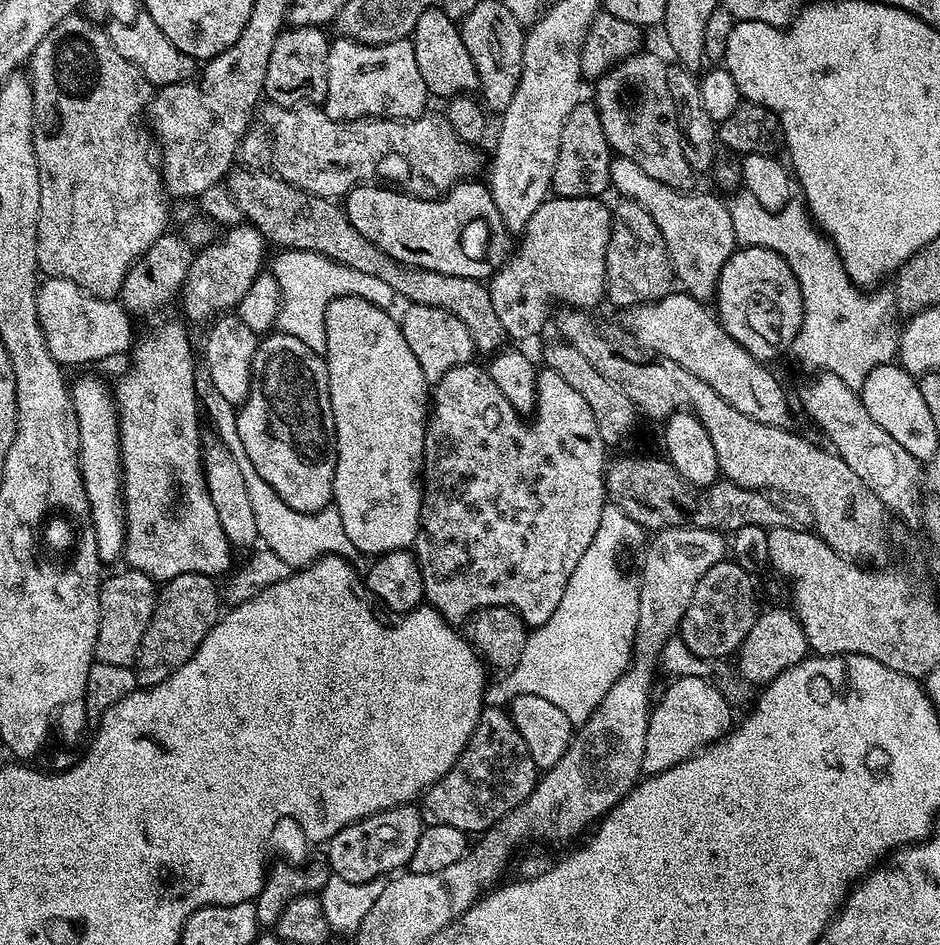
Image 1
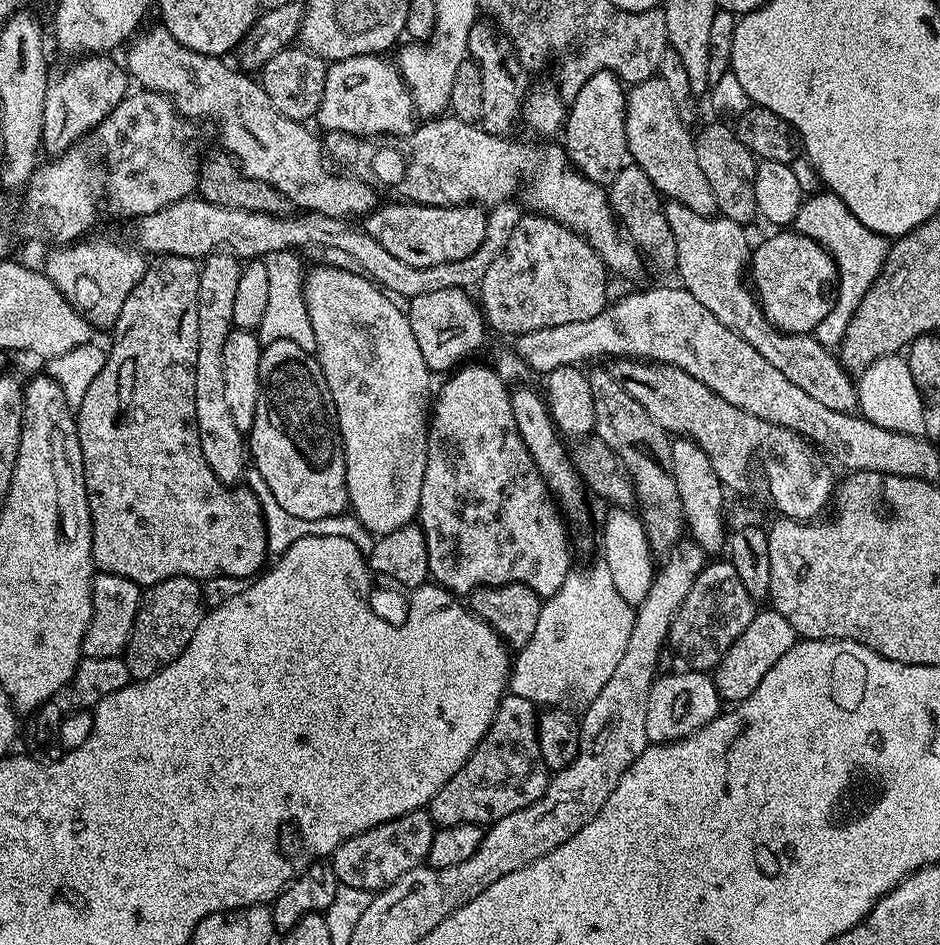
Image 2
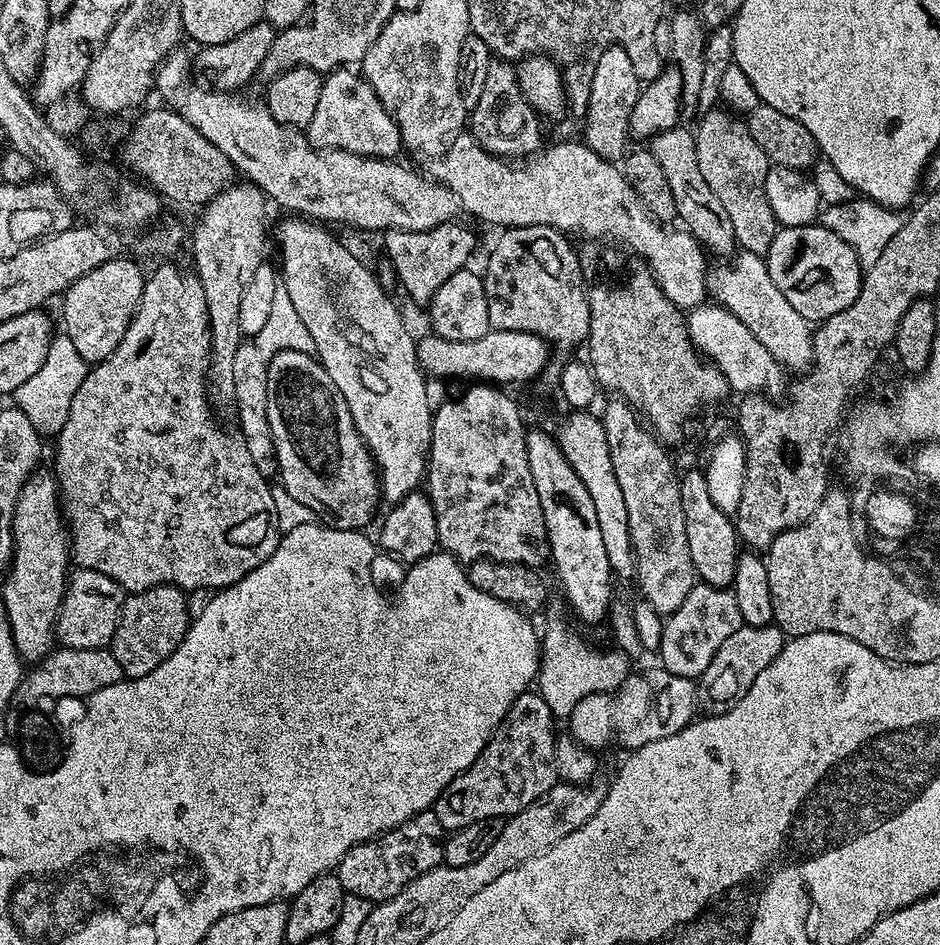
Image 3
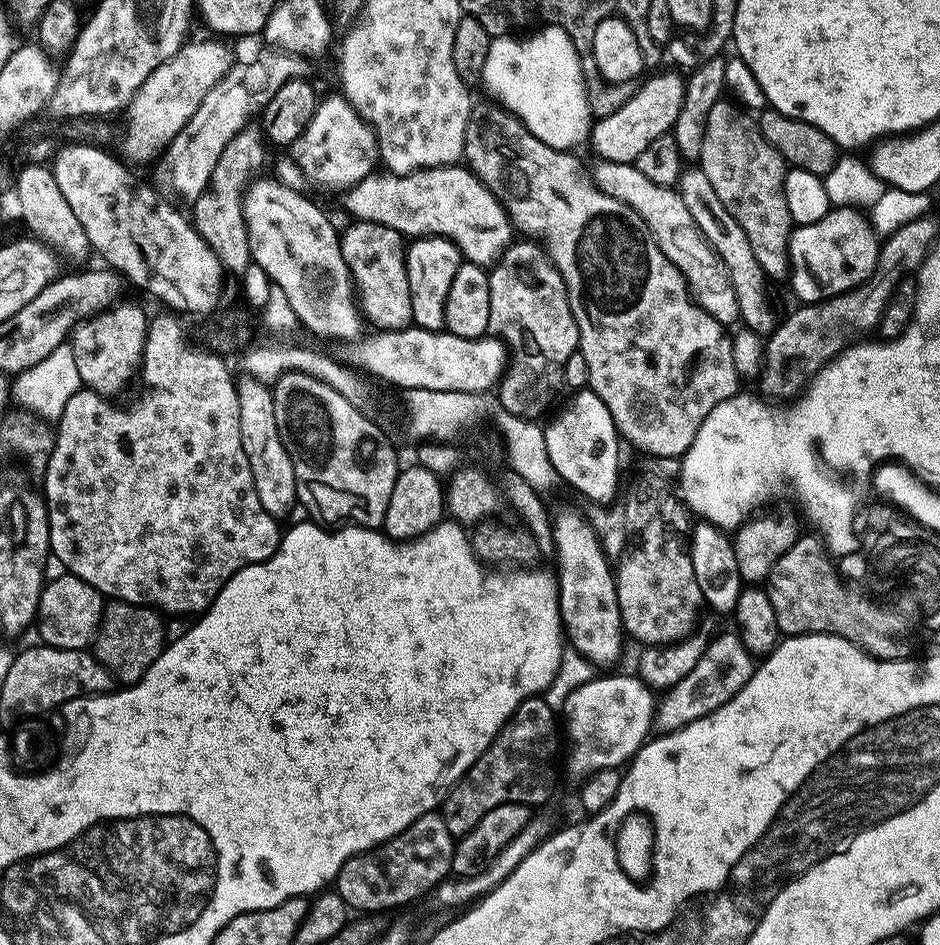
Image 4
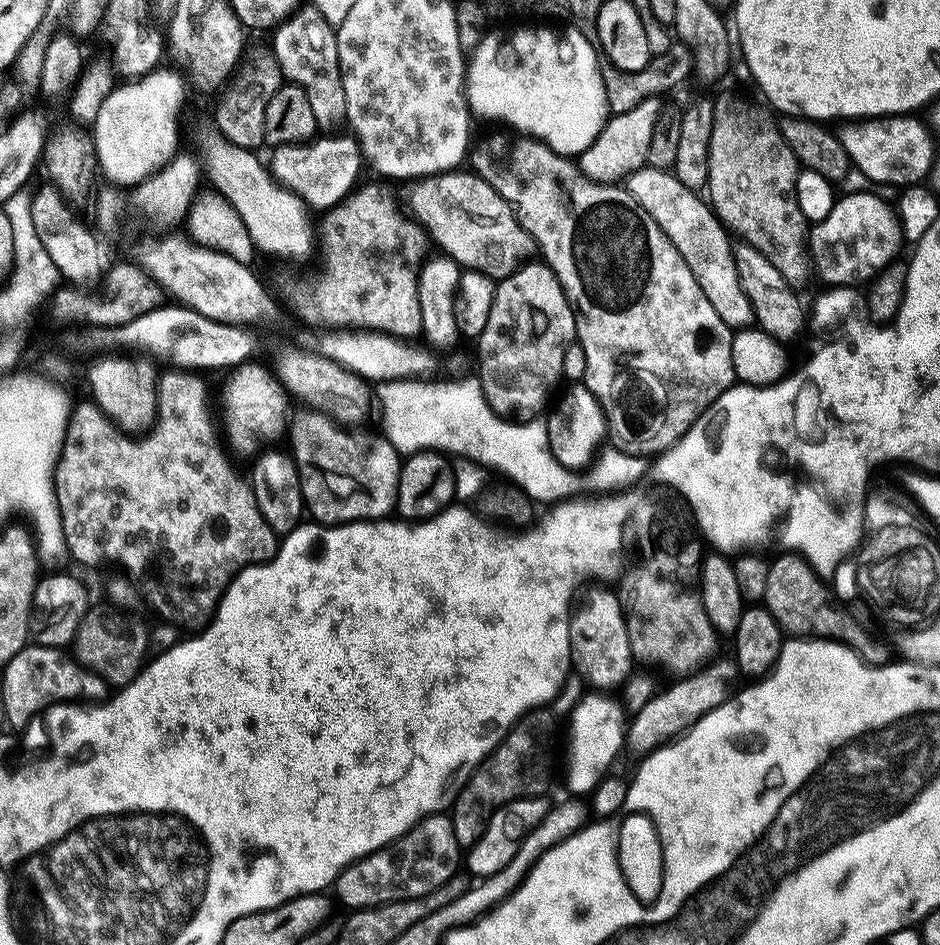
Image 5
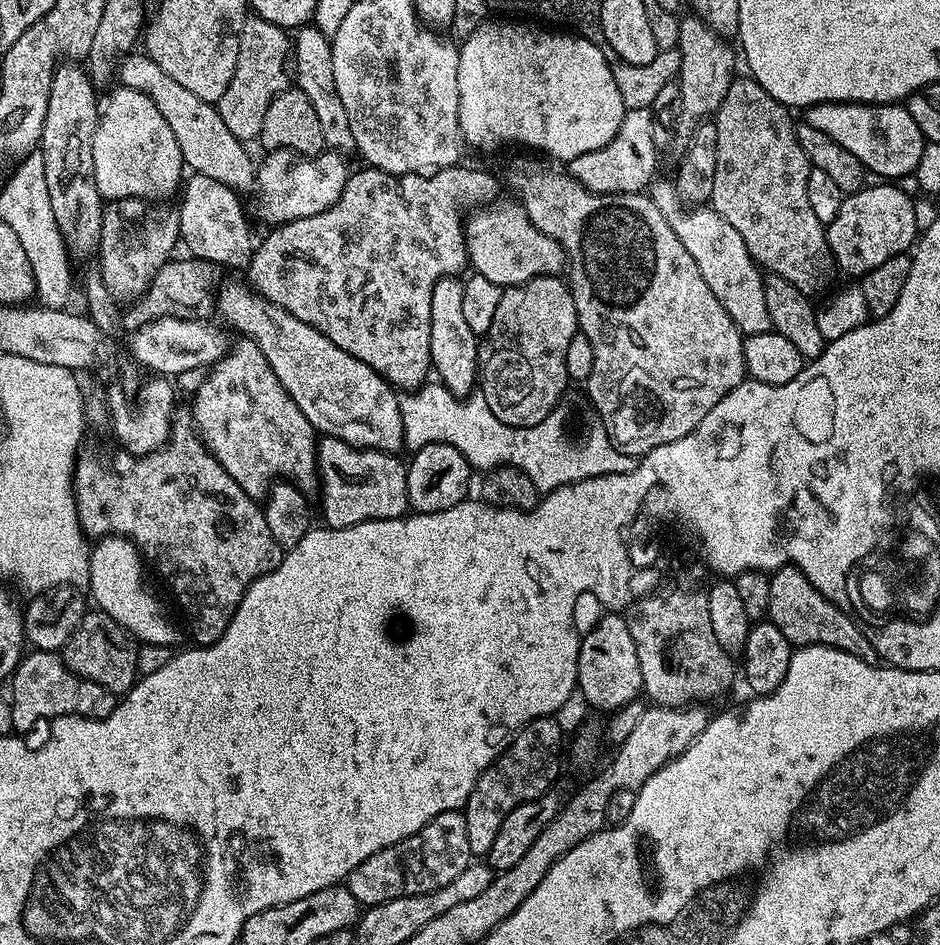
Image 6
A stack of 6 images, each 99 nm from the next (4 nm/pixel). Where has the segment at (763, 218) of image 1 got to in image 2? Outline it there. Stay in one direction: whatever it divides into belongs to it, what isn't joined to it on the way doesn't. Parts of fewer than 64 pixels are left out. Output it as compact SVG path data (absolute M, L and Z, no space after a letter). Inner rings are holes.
M820 190L817 196L809 195L805 199L804 205L796 215L794 228L800 235L812 240L821 248L825 248L836 264L838 291L835 293L830 314L826 318L822 318L822 322L816 327L814 333L821 346L832 350L842 342L850 318L858 310L858 306L866 292L870 290L870 286L880 277L880 271L883 270L888 257L890 240L889 237L862 226L862 222L858 222L858 218L854 218L854 214L850 214L846 204L827 190Z

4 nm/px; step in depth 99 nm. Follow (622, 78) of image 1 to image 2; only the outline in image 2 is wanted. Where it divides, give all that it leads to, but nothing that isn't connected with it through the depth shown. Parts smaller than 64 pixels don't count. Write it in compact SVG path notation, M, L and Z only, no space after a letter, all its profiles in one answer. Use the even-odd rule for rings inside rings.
M653 78L631 85L626 92L624 117L631 163L637 164L646 172L661 197L667 198L671 203L686 206L686 210L694 210L694 214L713 215L717 211L714 190L706 174L702 174L702 166L698 166L693 133L688 133L691 132L689 125L684 124L679 117L666 83Z

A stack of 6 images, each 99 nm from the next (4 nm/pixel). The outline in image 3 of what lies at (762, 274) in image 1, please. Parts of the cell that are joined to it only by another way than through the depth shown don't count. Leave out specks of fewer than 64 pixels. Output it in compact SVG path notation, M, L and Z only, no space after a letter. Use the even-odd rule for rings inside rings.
M819 222L797 228L780 228L774 242L770 242L766 263L770 278L774 278L774 286L782 290L790 306L794 306L794 310L798 310L798 314L809 322L819 322L838 314L838 310L846 310L846 306L853 304L860 293L862 269L858 254L838 234L834 234L834 230Z

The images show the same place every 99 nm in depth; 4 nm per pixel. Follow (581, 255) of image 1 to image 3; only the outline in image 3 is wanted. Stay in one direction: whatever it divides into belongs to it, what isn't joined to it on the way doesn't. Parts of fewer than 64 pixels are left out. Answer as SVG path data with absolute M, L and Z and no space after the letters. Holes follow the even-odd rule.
M551 224L506 228L499 234L488 265L482 268L492 328L497 332L529 332L560 348L583 345L590 330L590 302L585 285L576 277L580 258L574 248L572 252L569 237Z

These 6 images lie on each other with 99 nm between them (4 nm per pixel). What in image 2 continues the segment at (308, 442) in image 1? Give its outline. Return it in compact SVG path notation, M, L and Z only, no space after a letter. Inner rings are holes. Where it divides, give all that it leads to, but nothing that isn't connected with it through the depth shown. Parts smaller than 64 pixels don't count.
M298 342L263 345L258 362L258 406L246 448L251 463L270 486L278 506L294 518L317 520L341 515L349 507L344 444L335 425L336 407L320 361Z

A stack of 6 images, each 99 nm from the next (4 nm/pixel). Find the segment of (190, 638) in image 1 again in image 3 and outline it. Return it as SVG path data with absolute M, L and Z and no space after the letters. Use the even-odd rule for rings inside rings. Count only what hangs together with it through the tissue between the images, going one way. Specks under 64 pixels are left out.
M159 584L144 592L125 595L110 645L125 677L137 680L150 674L150 670L158 670L158 666L162 666L162 662L166 662L166 658L178 650L182 638L188 632L189 623L185 589L177 588L174 584Z

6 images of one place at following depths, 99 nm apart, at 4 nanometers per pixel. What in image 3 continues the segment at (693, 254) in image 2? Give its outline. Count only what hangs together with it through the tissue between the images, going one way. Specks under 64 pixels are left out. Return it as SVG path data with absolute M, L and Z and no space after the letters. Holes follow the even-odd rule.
M737 251L727 262L713 267L710 272L710 290L717 296L719 303L732 312L770 350L770 354L785 369L793 368L796 374L803 374L811 369L813 325L783 296L782 290L774 286L774 278L770 278L765 257Z

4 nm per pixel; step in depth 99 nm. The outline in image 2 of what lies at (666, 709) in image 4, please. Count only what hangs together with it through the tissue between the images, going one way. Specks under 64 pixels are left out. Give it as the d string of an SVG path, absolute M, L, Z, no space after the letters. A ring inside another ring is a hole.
M771 610L757 611L750 626L746 626L746 630L722 658L720 665L714 669L716 692L721 701L735 706L741 700L750 698L750 694L754 694L754 690L758 690L758 682L762 682L762 678L766 678L770 666L774 666L774 662L778 662L778 658L782 658L782 654L786 654L786 650L795 646L797 639L795 630L790 626L790 622L786 622L786 618L782 618L782 614Z

